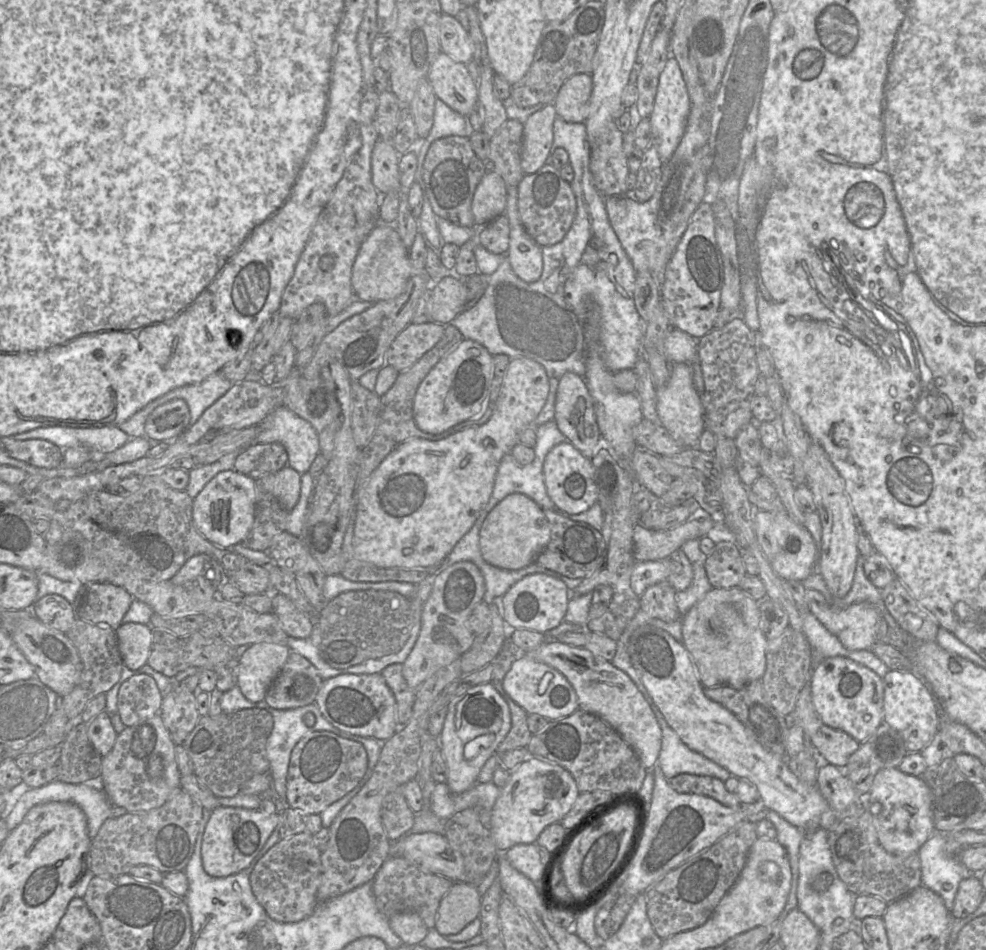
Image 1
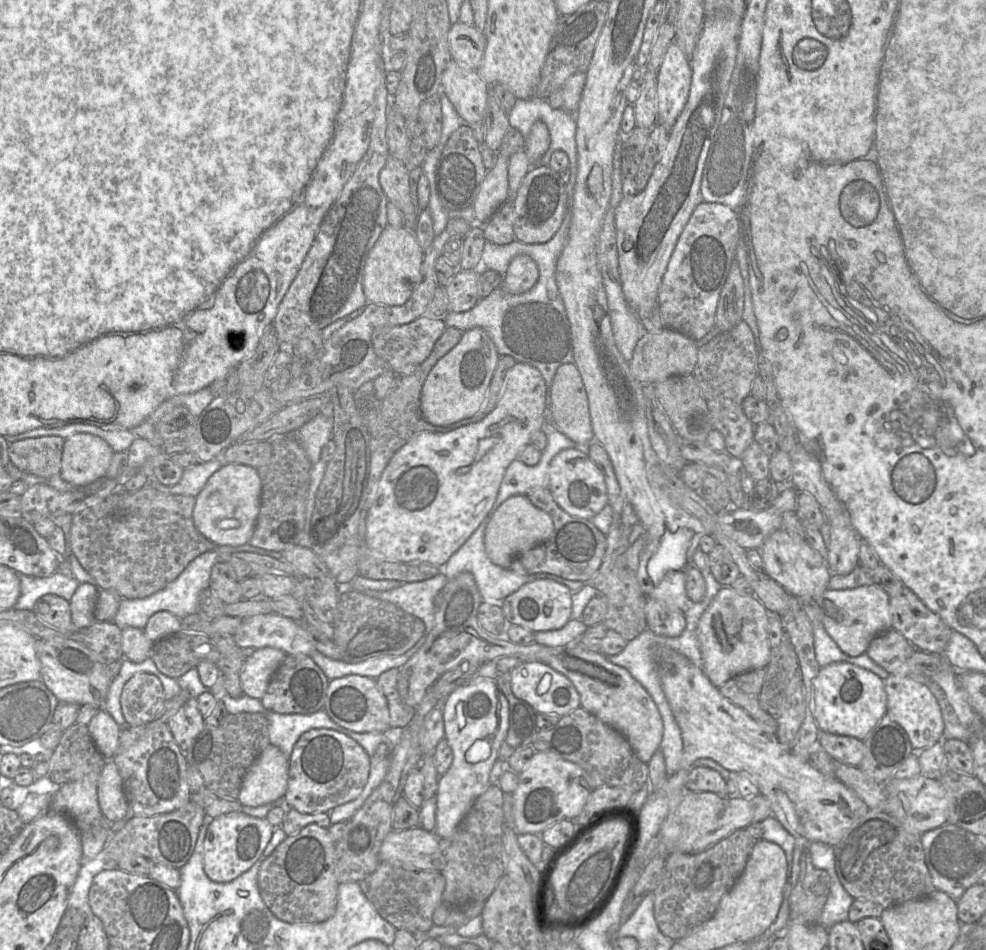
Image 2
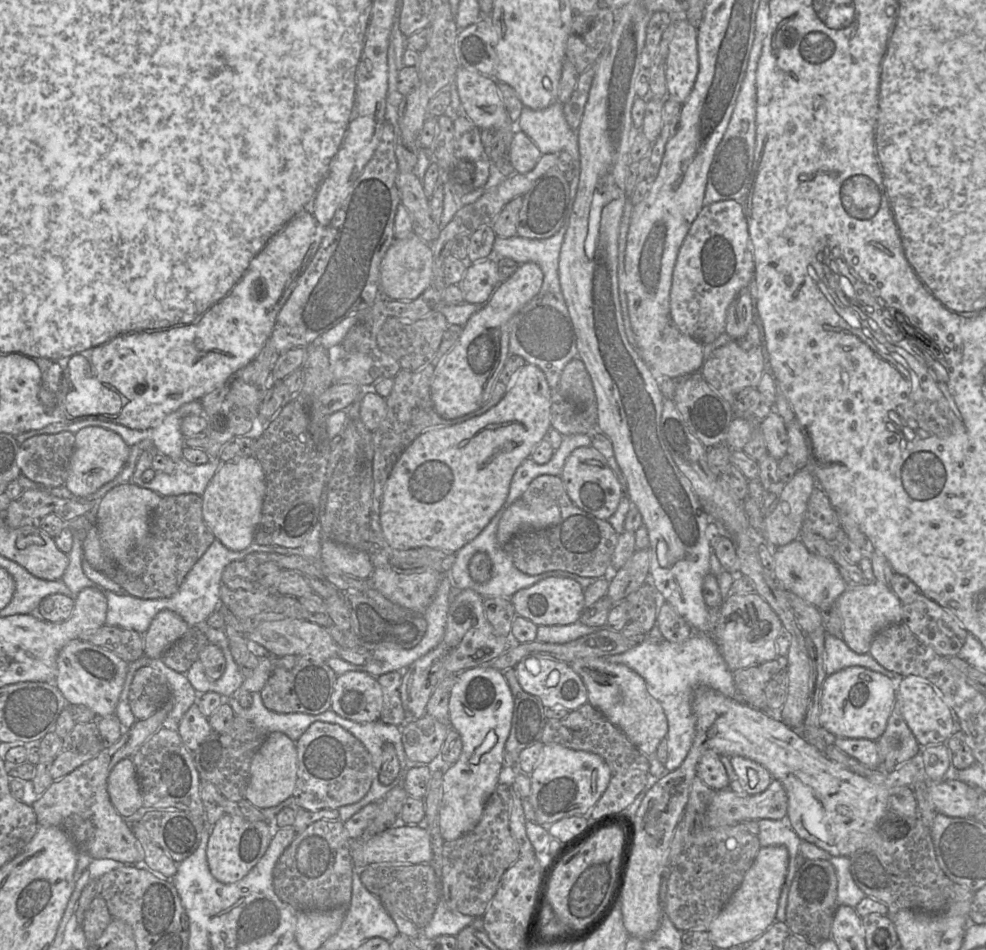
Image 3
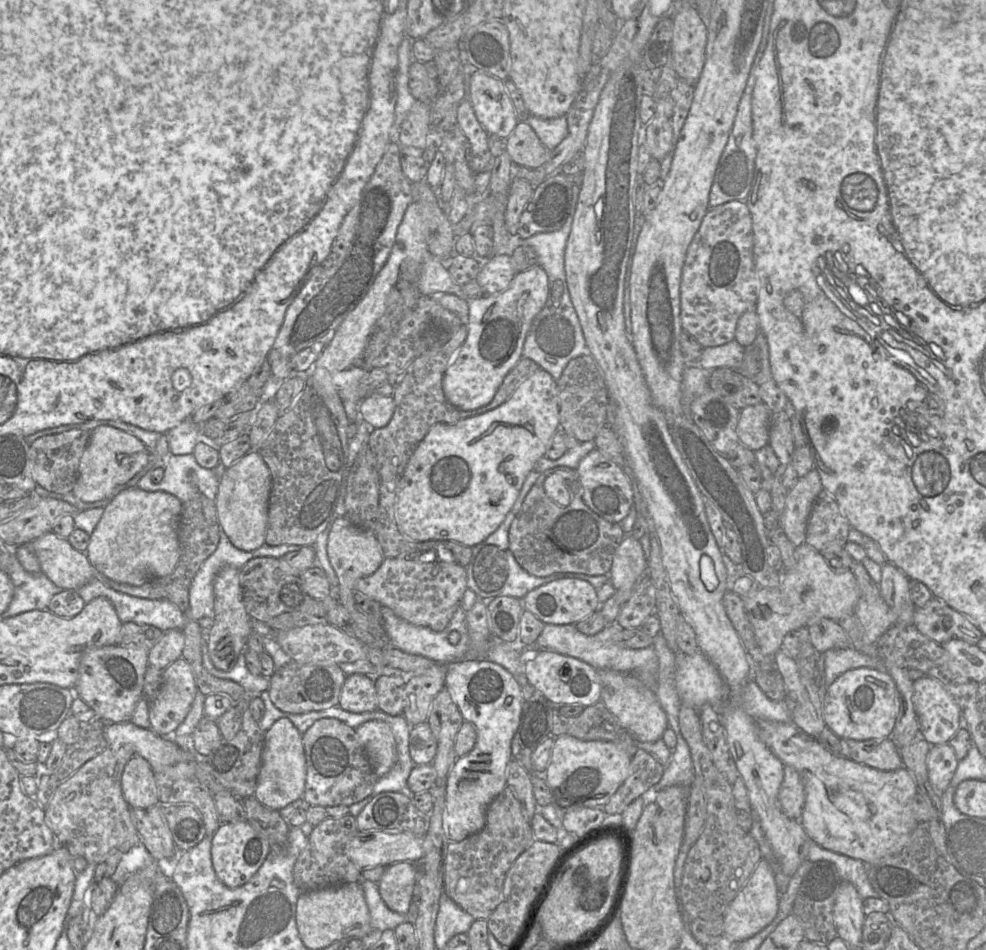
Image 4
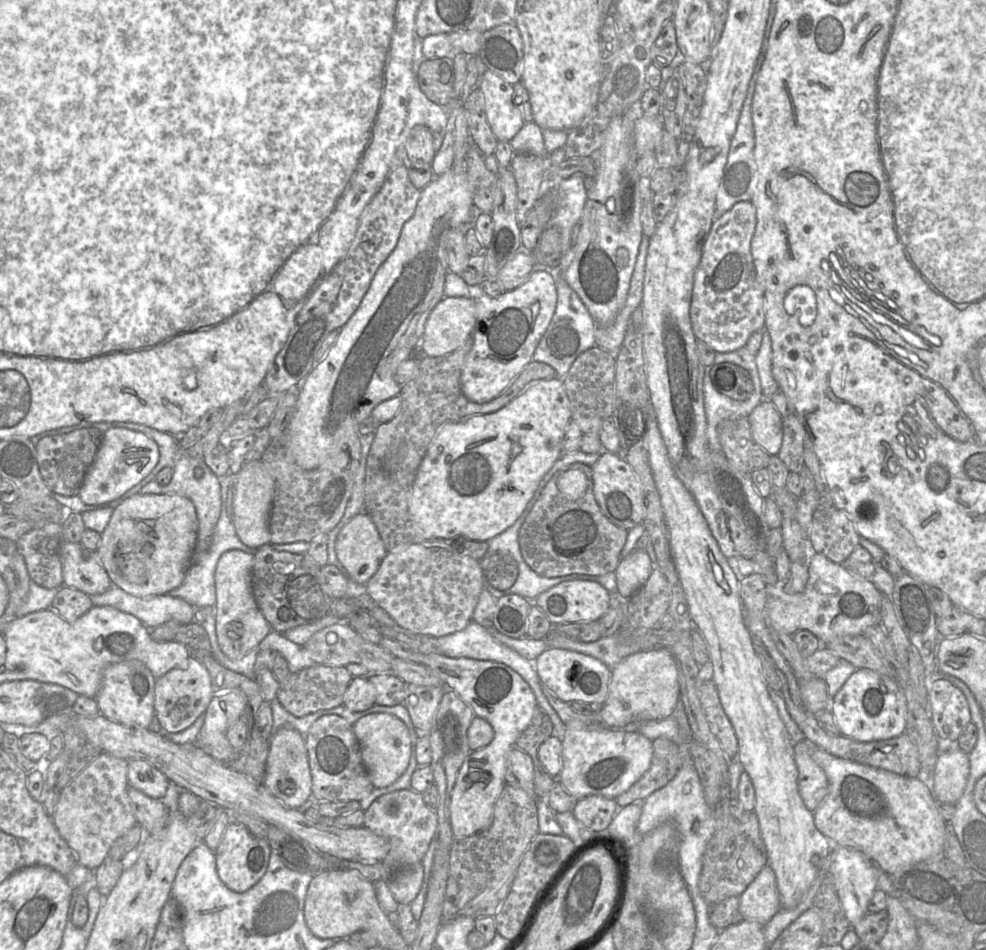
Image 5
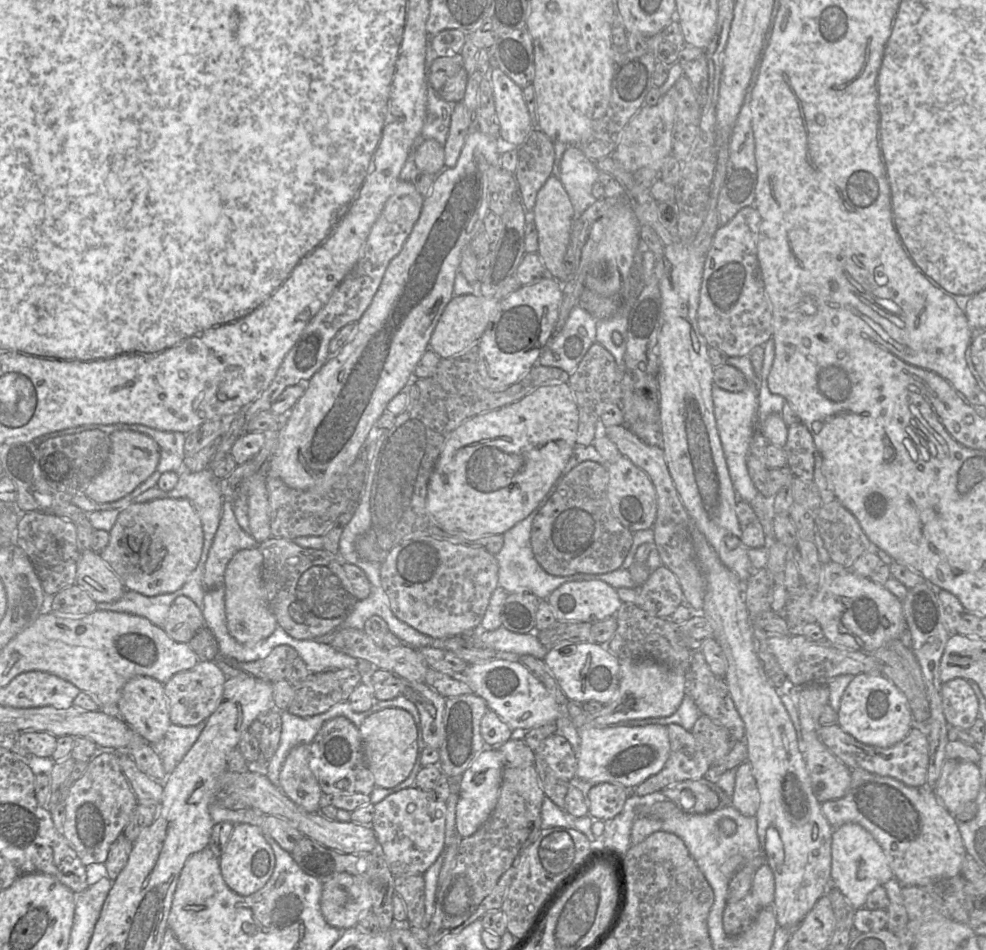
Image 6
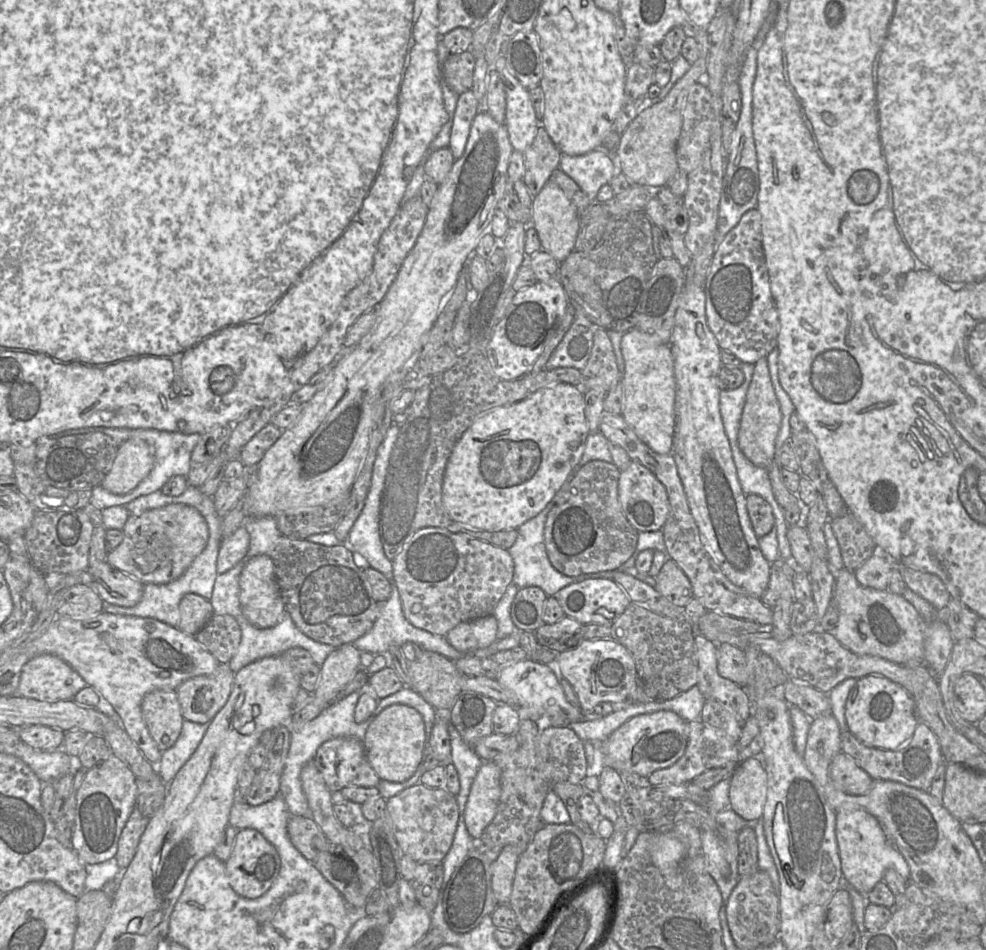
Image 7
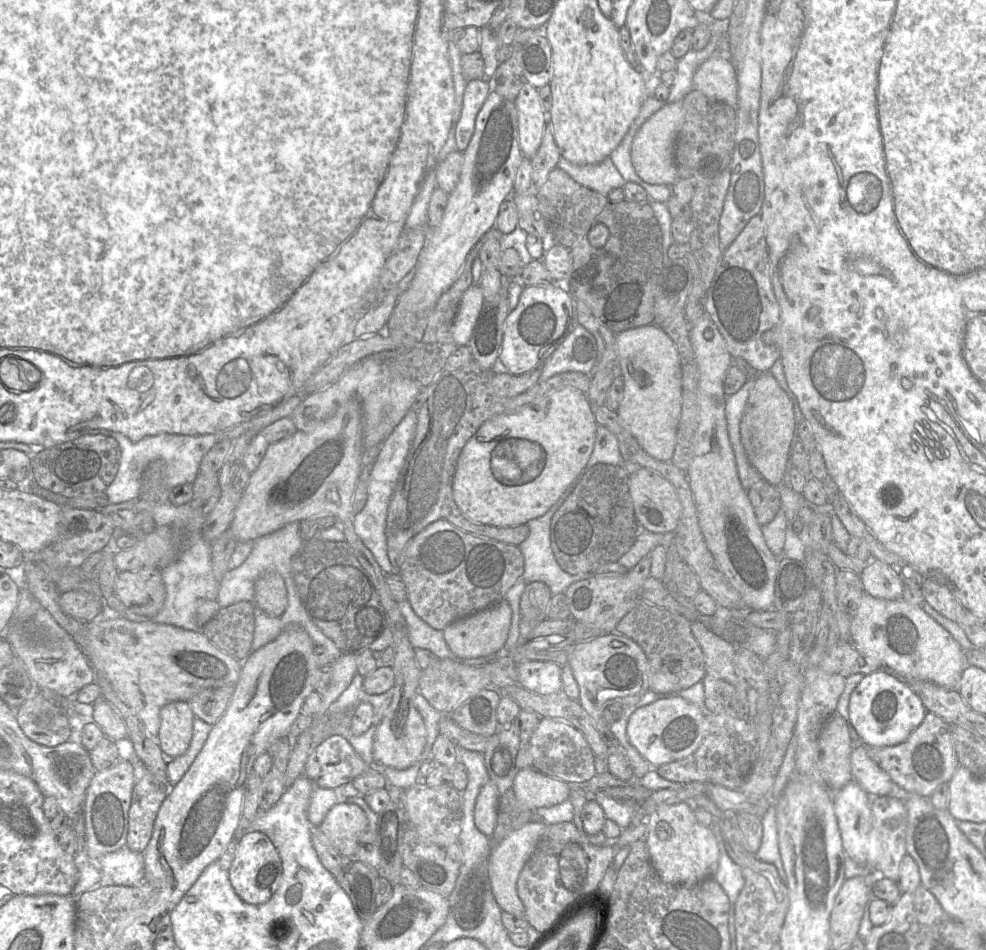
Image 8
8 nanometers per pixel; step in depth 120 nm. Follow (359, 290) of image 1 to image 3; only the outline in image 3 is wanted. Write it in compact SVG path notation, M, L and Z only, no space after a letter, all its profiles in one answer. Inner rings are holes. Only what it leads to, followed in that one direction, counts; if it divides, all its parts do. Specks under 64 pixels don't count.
M415 233L403 239L394 239L381 264L380 294L392 300L412 301L430 285L433 277L433 253L431 244Z

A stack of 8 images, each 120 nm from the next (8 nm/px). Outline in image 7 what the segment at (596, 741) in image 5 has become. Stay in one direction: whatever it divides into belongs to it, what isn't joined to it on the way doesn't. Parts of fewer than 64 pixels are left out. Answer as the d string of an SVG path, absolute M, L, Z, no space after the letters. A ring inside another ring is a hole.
M660 710L635 716L616 729L602 744L604 766L615 770L626 770L642 777L648 777L658 769L673 765L684 754L688 742L687 721L670 710Z

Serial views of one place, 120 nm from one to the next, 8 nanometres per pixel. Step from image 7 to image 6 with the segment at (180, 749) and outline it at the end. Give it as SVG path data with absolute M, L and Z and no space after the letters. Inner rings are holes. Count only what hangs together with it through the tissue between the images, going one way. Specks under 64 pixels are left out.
M206 720L195 726L171 724L162 741L153 745L157 750L165 773L170 775L197 741L206 726Z

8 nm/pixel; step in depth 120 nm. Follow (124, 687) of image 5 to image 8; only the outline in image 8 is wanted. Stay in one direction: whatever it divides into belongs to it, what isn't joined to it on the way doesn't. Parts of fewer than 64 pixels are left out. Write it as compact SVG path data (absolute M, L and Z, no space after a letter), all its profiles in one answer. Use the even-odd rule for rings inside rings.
M174 701L162 707L157 741L165 756L176 758L187 751L193 736L194 718L187 701Z

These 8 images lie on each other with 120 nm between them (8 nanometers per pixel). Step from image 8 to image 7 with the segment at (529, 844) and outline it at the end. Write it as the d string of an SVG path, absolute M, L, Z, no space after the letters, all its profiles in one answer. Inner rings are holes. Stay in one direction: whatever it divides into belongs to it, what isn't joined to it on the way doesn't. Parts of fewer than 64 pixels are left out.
M505 846L492 864L491 886L499 905L508 905L518 860L523 853L517 846Z

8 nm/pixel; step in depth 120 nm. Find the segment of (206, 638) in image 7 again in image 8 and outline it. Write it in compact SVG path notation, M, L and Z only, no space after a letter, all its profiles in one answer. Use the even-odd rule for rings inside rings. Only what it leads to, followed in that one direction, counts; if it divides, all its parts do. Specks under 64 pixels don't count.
M245 601L221 608L201 632L218 649L243 662L252 653L254 612L255 604Z

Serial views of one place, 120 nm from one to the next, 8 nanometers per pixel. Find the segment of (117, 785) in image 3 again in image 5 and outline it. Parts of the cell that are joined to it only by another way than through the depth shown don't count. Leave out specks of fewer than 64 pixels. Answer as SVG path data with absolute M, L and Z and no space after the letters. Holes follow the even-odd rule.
M140 759L128 760L127 781L129 787L160 800L170 782L161 771Z

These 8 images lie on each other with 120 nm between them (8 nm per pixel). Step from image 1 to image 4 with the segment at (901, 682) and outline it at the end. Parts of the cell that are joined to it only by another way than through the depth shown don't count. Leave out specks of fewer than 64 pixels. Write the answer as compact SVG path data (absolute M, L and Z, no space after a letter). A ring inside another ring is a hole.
M923 676L913 687L912 702L921 735L931 746L948 744L963 727L959 706L935 678Z

